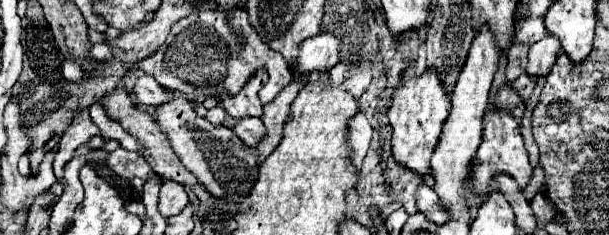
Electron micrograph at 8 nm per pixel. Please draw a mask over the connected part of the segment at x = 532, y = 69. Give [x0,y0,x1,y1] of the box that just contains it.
[526,36,560,78]

